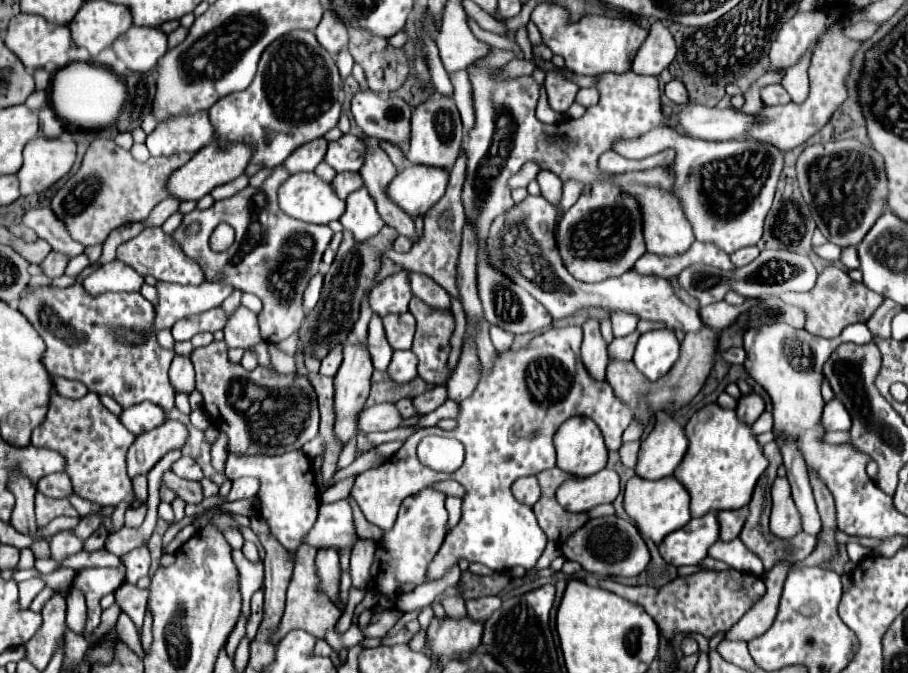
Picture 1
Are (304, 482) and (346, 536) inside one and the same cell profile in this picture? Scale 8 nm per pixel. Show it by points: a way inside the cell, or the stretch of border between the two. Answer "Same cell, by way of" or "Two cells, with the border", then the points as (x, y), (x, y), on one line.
Two cells, with the border (301, 545), (303, 538), (305, 538), (305, 536), (309, 533), (309, 530), (312, 530), (314, 523), (317, 521), (318, 509), (320, 508), (320, 504)

